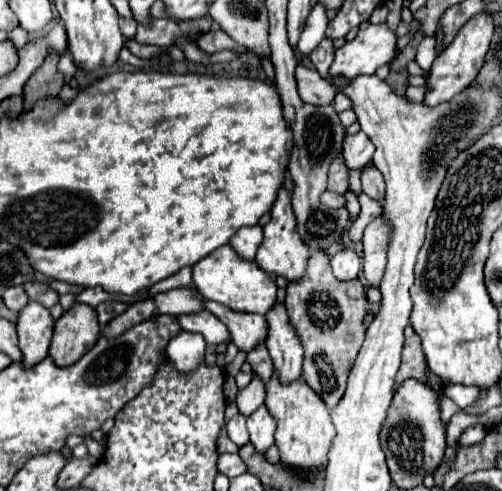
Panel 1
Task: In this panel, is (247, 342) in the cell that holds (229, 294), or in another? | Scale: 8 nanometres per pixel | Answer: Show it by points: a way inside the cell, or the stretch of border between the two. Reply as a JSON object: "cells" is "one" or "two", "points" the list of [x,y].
{"cells":"two","points":[[206,300],[216,301],[218,304],[224,305],[226,308],[232,309],[234,312],[259,314],[262,316],[266,316]]}

